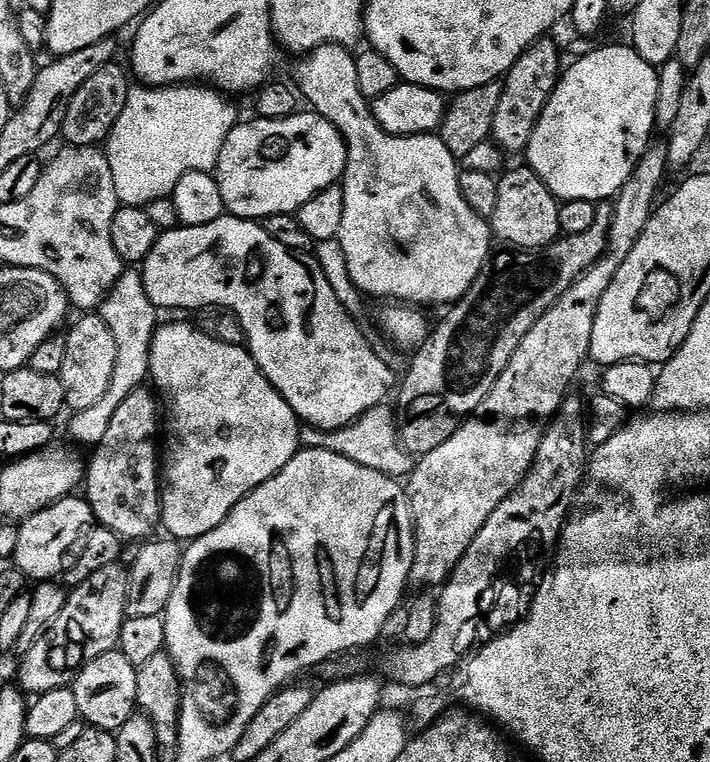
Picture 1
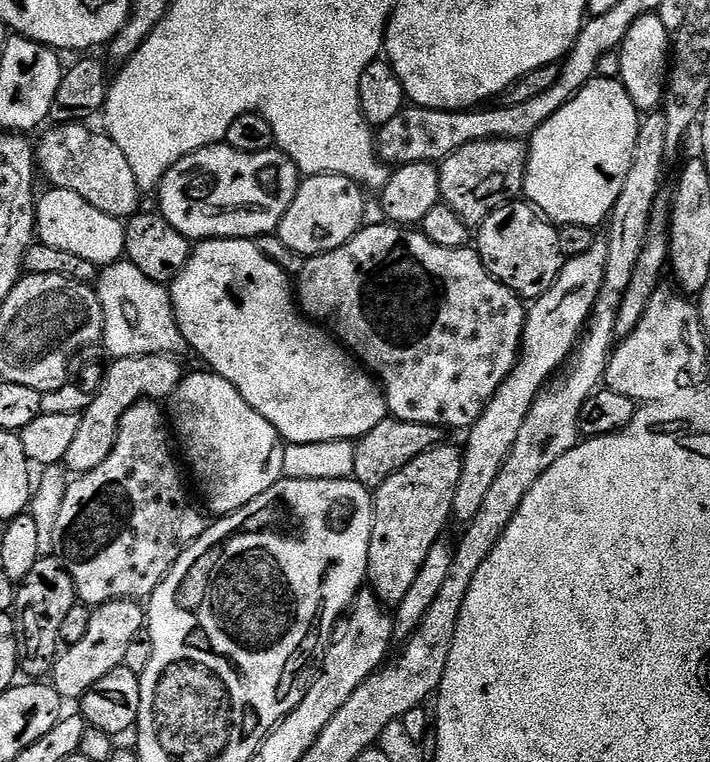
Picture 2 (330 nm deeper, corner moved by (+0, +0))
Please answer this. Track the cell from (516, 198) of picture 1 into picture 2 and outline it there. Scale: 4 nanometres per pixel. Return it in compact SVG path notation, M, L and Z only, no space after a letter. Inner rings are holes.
M520 198L503 204L479 224L477 232L474 247L486 270L511 292L531 302L554 286L566 259L558 246L558 228L531 204Z

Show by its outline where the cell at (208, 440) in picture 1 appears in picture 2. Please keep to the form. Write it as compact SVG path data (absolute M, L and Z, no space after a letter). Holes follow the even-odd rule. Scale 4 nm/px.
M211 370L203 371L185 375L170 397L170 424L204 491L207 511L219 518L242 510L282 479L285 445L276 427L251 408L234 385Z

